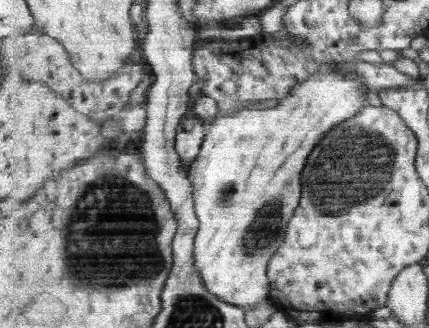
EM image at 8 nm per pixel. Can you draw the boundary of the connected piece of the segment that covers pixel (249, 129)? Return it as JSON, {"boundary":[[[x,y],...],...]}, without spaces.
{"boundary":[[[332,70],[331,72],[318,72],[313,77],[308,78],[305,82],[297,85],[292,89],[292,93],[283,100],[277,100],[275,107],[269,109],[244,109],[234,111],[230,114],[222,114],[217,117],[209,129],[208,134],[204,138],[201,152],[199,156],[187,166],[187,174],[189,180],[192,182],[194,188],[194,197],[196,202],[196,213],[200,220],[200,227],[198,234],[195,237],[194,244],[194,257],[196,258],[197,268],[200,270],[200,275],[205,279],[205,286],[208,287],[213,294],[219,298],[224,299],[225,302],[236,304],[247,308],[247,306],[255,306],[260,302],[269,300],[270,293],[272,292],[272,282],[268,277],[268,266],[271,257],[277,252],[277,249],[283,245],[285,240],[285,230],[289,226],[289,220],[293,218],[299,200],[301,200],[301,172],[307,164],[309,154],[315,150],[315,146],[321,142],[321,138],[335,128],[337,124],[348,121],[356,116],[361,109],[365,108],[366,100],[364,96],[369,92],[367,84],[360,81],[356,74],[345,74],[342,70]]]}

